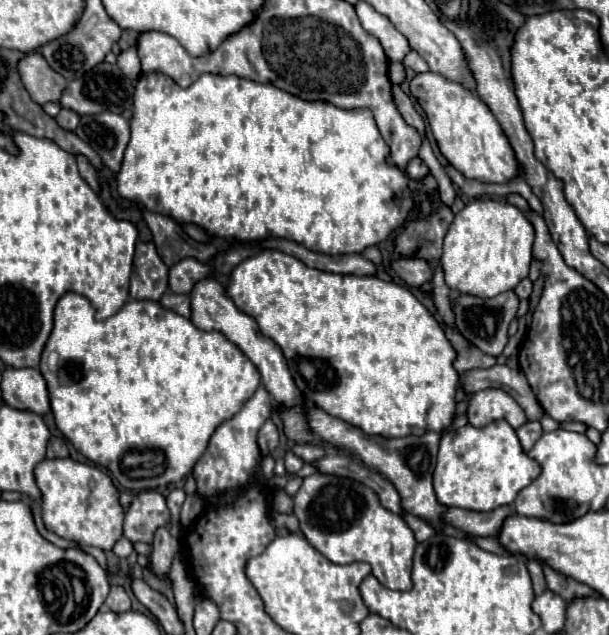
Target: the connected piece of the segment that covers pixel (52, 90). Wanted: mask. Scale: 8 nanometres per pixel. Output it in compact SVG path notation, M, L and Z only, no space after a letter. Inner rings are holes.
M40 53L24 55L18 61L18 73L26 91L38 105L44 105L46 101L58 101L66 87L66 79L62 79L62 75L56 71L50 71Z

